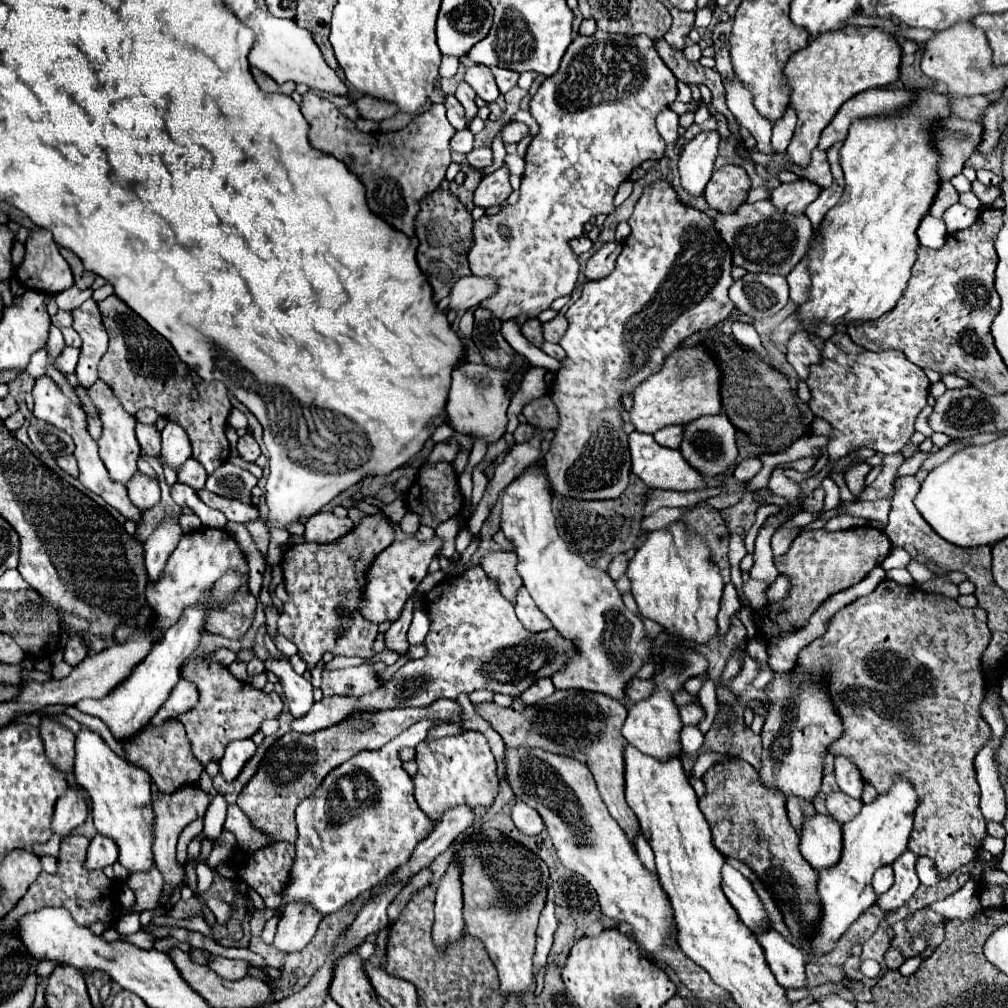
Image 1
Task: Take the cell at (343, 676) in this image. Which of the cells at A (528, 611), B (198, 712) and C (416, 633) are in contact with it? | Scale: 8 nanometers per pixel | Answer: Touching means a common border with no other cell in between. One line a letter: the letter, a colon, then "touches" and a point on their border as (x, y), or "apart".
A: apart
B: apart
C: apart

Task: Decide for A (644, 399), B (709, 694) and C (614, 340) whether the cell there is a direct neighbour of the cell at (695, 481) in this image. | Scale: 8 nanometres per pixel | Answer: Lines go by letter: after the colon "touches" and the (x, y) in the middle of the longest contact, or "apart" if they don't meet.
A: touches (644, 432)
B: apart
C: touches (629, 453)

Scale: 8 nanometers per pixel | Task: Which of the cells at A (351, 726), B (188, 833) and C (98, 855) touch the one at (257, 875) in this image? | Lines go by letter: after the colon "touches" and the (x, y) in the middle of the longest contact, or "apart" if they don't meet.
A: touches (282, 840)
B: apart
C: apart

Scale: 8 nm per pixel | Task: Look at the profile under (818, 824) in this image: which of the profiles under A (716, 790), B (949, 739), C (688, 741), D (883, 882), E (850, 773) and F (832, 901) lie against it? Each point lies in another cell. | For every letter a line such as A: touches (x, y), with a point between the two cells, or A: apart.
A: touches (803, 856)
B: apart
C: apart
D: apart
E: apart
F: touches (841, 852)

